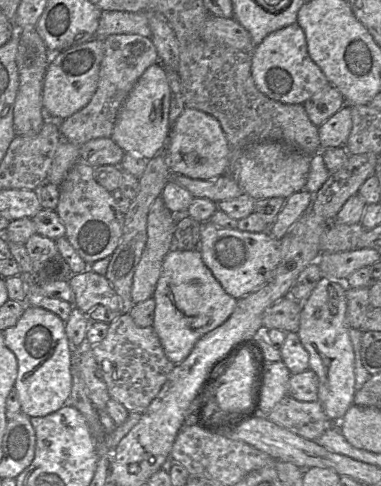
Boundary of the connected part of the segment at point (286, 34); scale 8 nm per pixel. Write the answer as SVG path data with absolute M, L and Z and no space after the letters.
M291 24L267 35L251 53L251 74L257 89L268 98L284 104L303 104L331 85L310 58L303 29Z

